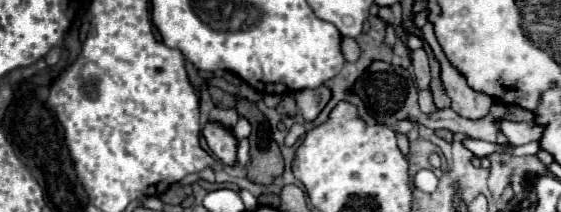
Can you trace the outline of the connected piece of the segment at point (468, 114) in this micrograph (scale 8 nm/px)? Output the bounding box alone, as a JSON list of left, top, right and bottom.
[423,30,493,120]

